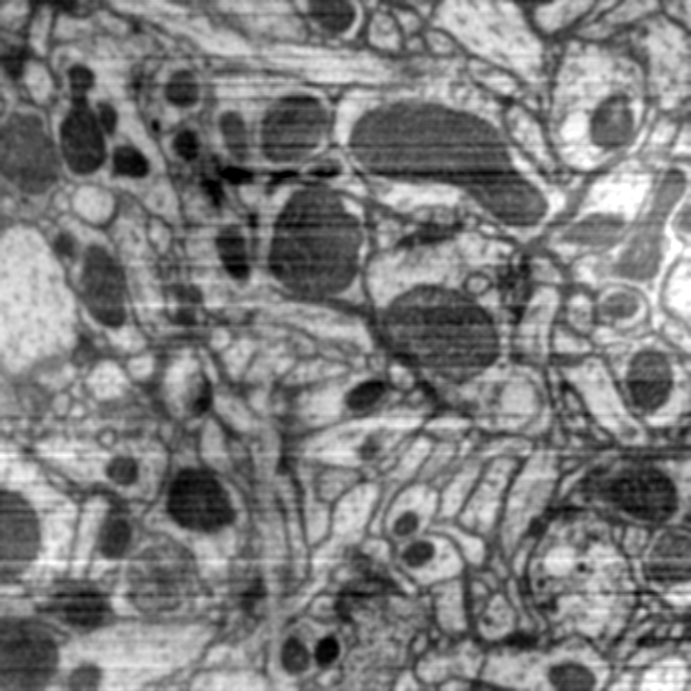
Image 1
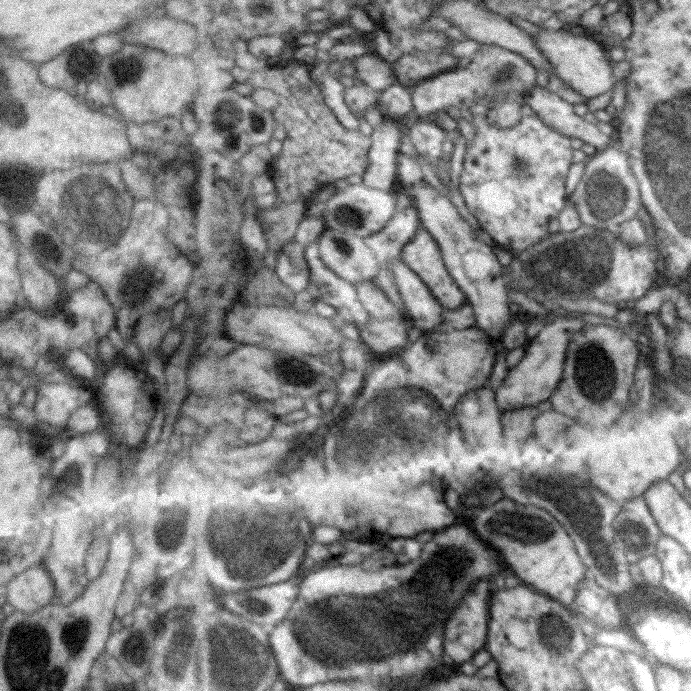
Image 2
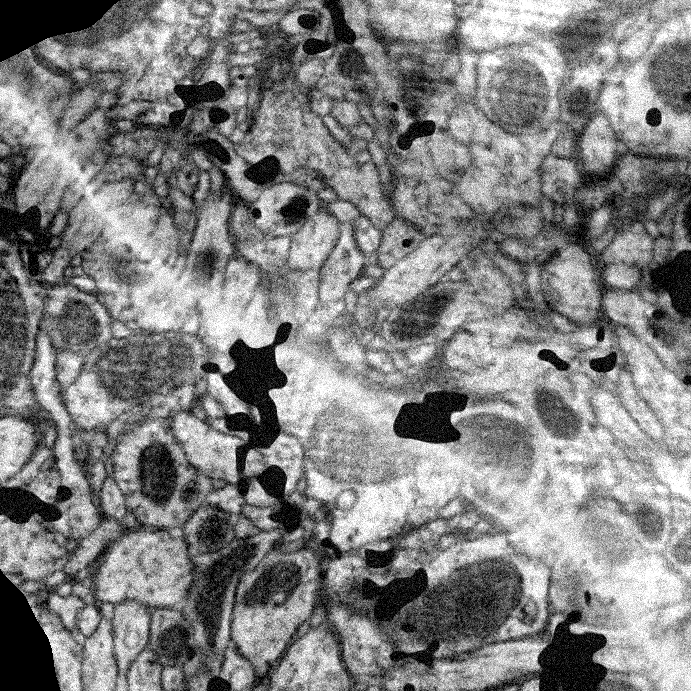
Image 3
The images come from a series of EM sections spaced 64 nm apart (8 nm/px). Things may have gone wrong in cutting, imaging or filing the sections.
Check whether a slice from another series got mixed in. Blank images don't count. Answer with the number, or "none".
none

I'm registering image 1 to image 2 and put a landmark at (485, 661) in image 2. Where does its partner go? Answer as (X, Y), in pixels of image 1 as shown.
(539, 104)

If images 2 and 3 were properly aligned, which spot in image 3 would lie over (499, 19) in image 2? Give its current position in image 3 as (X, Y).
(68, 102)

